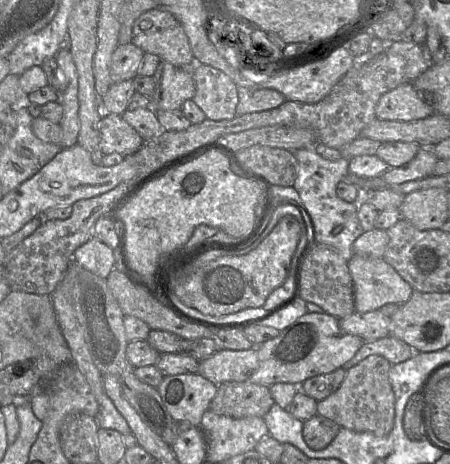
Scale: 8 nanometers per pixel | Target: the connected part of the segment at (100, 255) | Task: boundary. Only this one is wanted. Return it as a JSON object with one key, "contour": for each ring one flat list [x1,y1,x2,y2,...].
{"contour":[[92,237,77,248,73,254,73,261,86,270,107,279,114,268,114,250,96,237]]}

